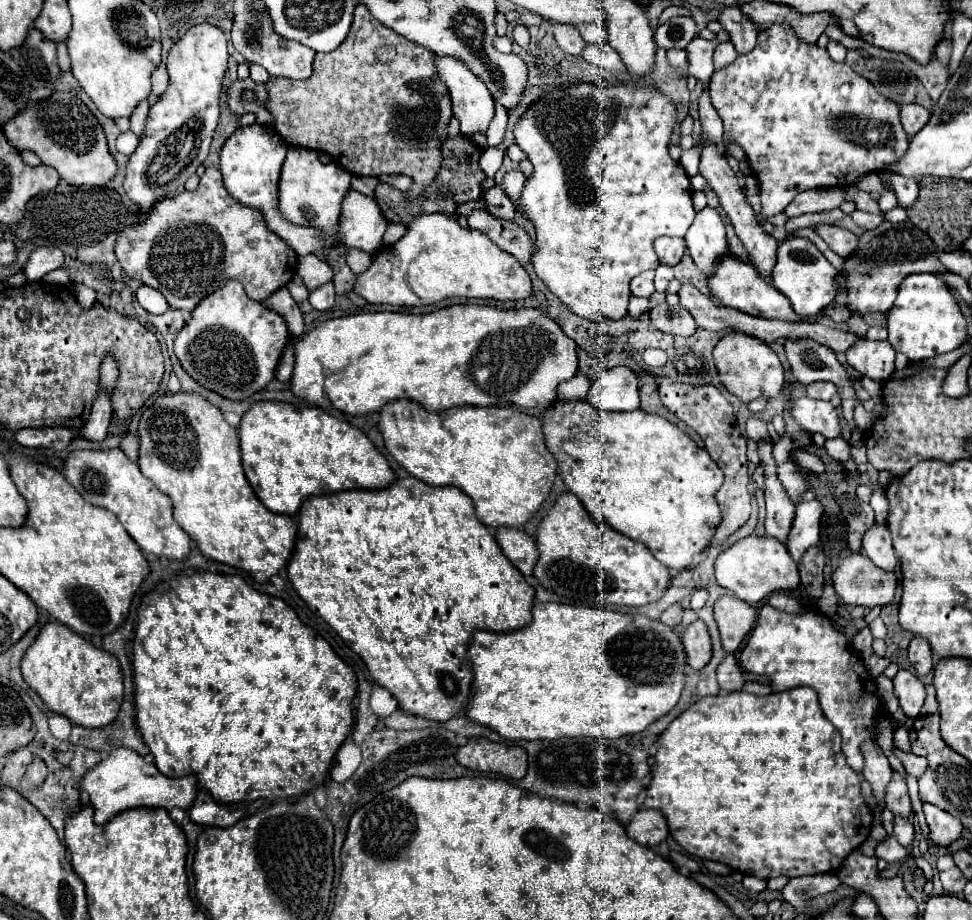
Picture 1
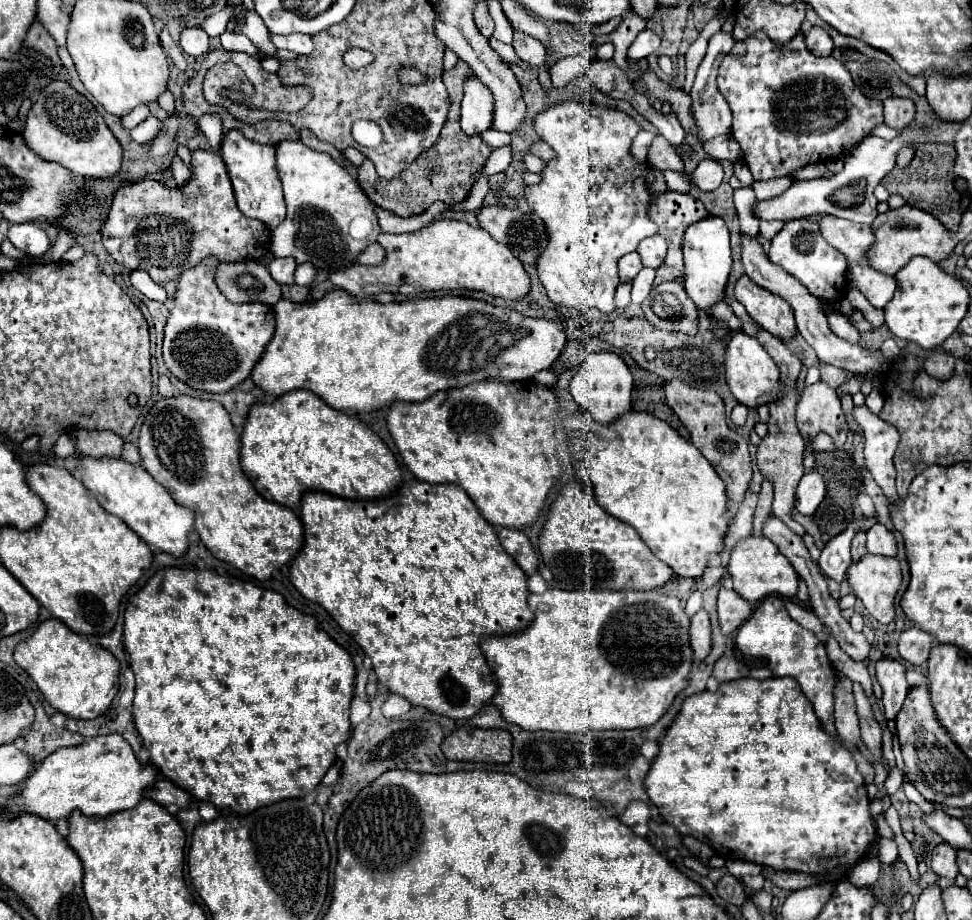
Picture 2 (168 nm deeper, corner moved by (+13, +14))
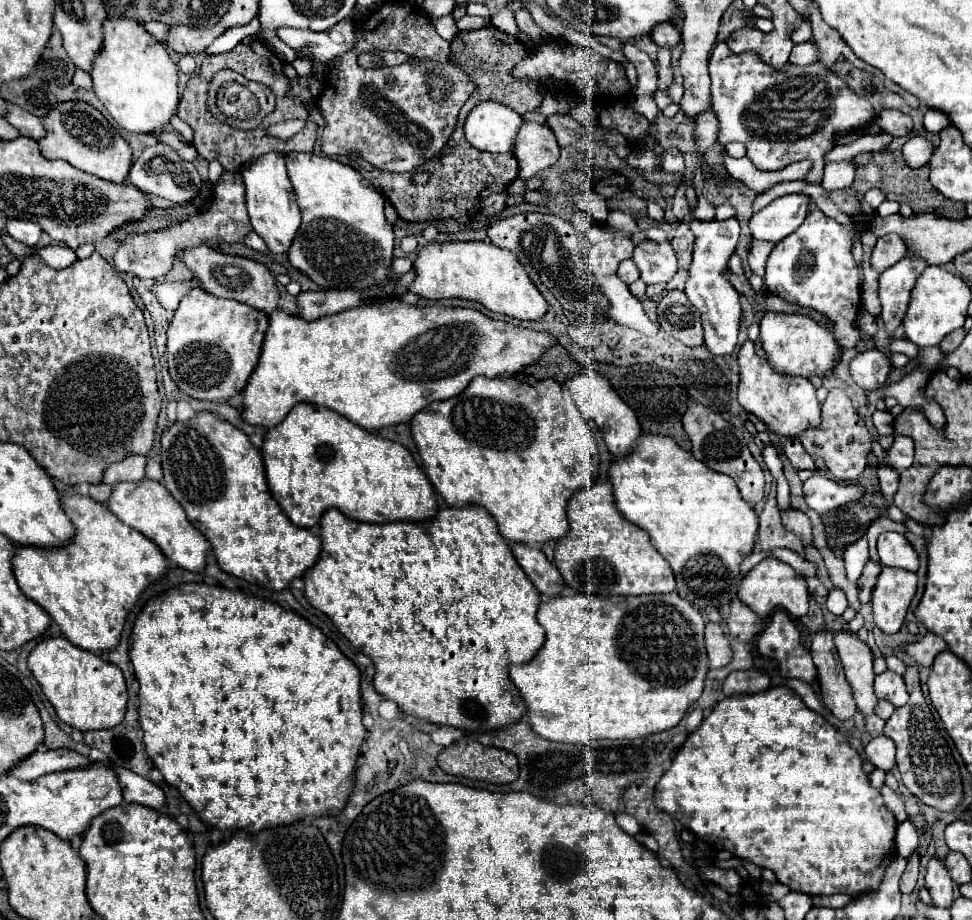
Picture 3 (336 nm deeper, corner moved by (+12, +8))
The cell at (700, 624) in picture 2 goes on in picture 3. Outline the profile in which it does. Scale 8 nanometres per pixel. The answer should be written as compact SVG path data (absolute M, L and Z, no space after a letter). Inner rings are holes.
M706 623L706 651L712 669L720 669L732 661L730 643L716 623Z

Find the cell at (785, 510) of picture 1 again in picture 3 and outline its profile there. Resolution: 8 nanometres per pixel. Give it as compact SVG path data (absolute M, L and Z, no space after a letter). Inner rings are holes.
M846 631L834 633L834 643L838 649L840 661L844 665L846 679L852 685L858 711L862 715L872 715L878 703L878 697L874 695L874 689L872 689L874 671L872 671L872 653L868 645L864 645L860 639L852 637Z

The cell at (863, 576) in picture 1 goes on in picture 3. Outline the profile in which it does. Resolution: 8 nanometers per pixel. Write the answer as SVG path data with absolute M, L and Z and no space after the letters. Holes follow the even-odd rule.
M884 567L872 593L872 613L884 633L898 633L906 611L918 589L918 577L912 571Z

